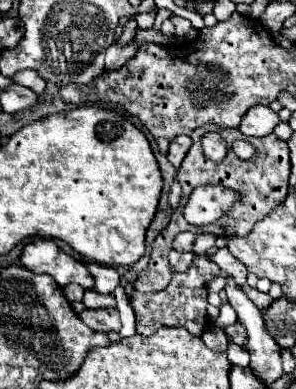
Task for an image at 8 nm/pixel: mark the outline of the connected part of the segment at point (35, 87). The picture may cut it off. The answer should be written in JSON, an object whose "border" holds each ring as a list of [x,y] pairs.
{"border":[[[19,73],[19,75],[17,75],[17,83],[23,85],[23,87],[29,87],[29,89],[35,91],[37,95],[43,93],[43,79],[41,79],[39,75],[35,75],[35,73],[33,73],[33,77],[23,77],[23,75]]]}

